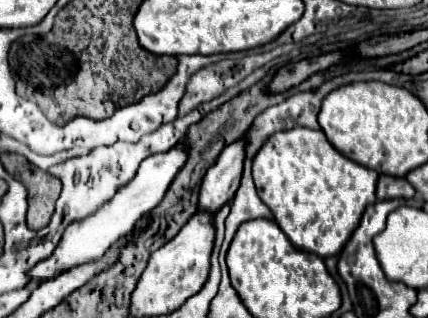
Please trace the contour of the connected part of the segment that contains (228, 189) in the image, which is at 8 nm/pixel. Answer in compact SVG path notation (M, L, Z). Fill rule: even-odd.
M237 140L221 152L221 156L207 170L201 182L197 210L219 212L235 196L243 172L243 156L245 156L245 140Z

